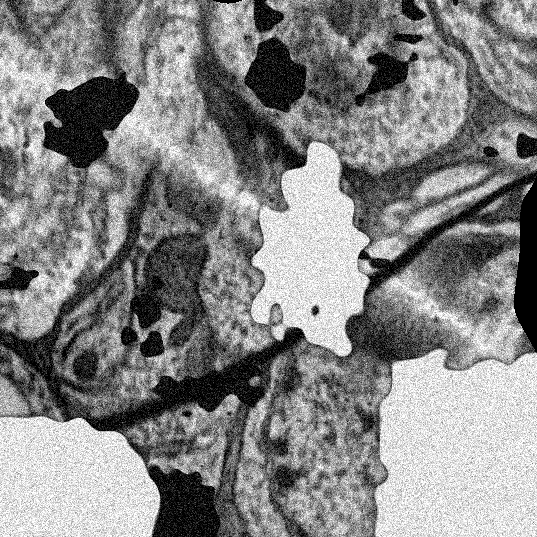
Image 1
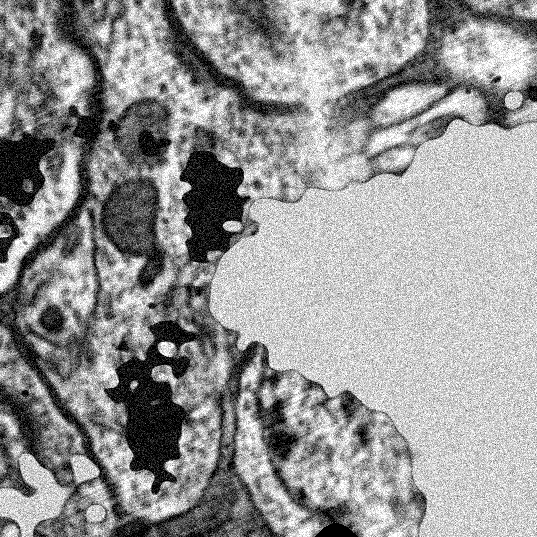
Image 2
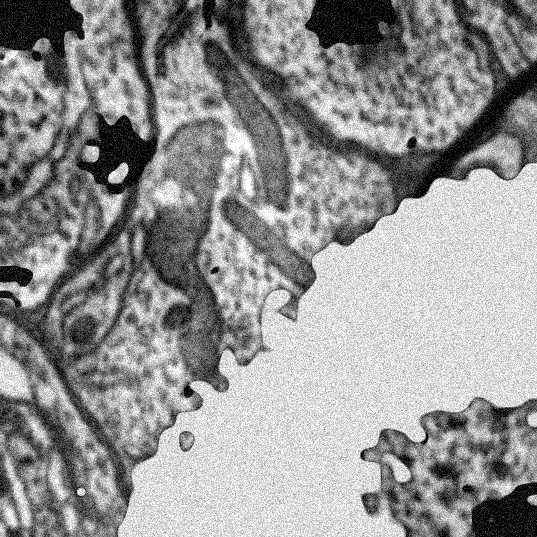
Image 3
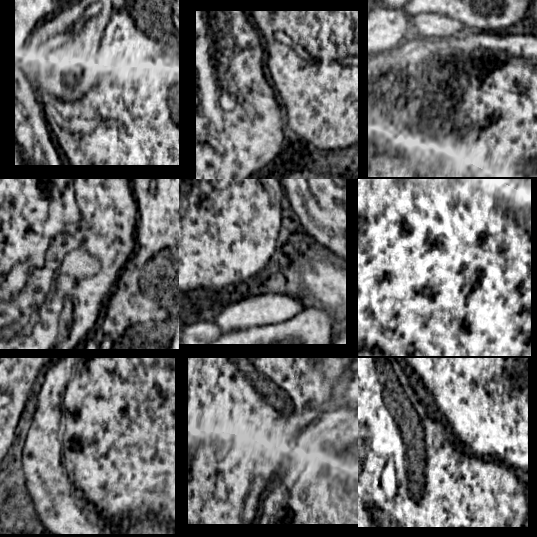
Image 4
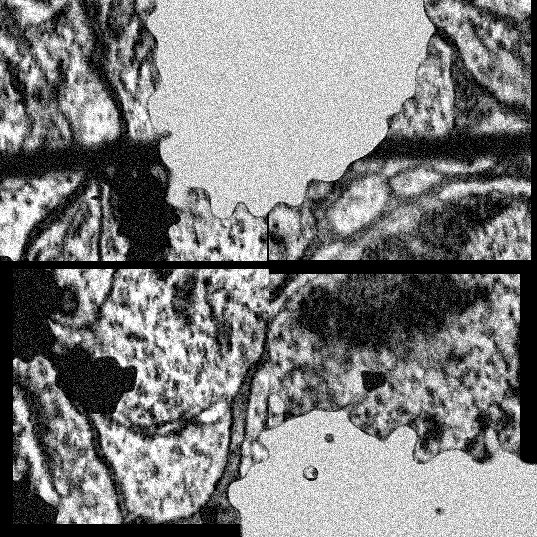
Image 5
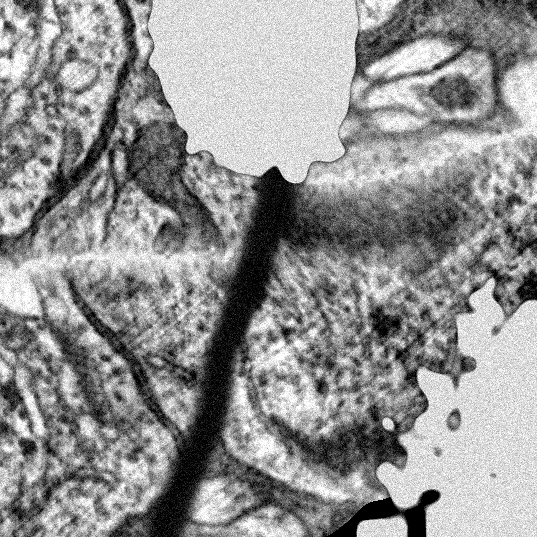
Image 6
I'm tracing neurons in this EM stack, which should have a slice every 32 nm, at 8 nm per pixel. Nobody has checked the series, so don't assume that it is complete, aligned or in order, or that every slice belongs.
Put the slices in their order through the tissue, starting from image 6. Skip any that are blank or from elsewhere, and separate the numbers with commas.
6, 3, 4, 1, 5, 2

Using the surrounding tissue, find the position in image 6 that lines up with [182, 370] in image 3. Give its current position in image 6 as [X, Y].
[207, 277]

